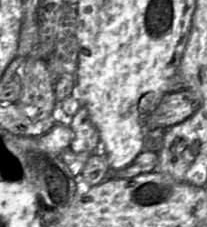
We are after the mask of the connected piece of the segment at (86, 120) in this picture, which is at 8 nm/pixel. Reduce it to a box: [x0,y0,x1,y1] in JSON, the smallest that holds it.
[68,106,100,153]

